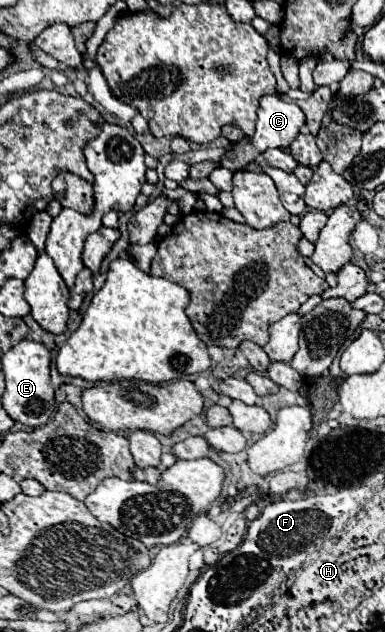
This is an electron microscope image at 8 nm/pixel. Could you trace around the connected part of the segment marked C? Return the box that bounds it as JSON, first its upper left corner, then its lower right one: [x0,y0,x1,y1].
[252,95,304,153]

